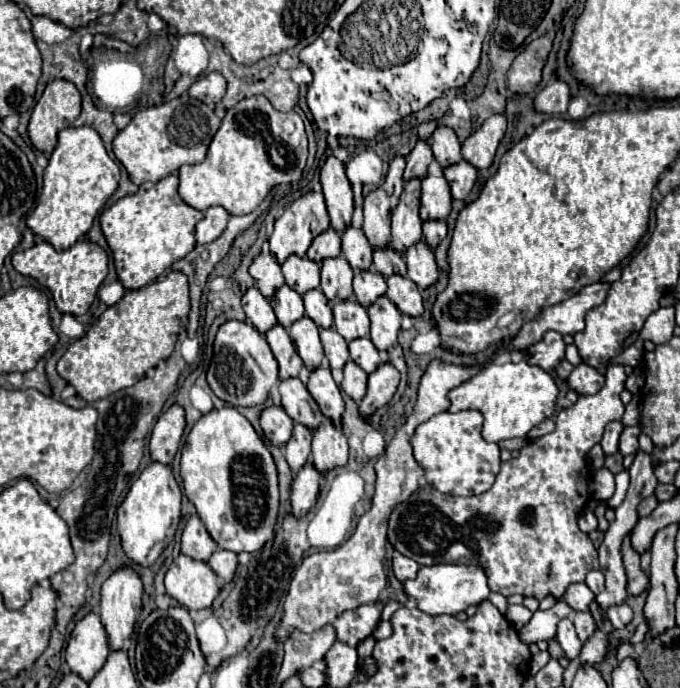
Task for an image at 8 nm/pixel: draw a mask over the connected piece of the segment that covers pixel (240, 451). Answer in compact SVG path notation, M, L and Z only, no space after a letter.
M237 408L211 410L191 428L181 450L181 480L185 496L221 550L257 552L273 536L279 510L277 468L271 452Z

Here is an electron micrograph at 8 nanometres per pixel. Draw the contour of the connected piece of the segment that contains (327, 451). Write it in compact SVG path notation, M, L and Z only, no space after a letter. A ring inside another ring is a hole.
M325 420L315 432L313 432L313 454L311 464L317 472L325 474L327 470L333 470L337 466L347 464L349 444L347 438L331 420Z

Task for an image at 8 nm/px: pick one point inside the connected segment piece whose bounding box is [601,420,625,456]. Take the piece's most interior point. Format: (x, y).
(610, 440)

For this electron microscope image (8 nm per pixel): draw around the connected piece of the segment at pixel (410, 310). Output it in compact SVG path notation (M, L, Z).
M395 274L387 278L387 286L387 298L401 310L401 314L413 318L423 314L423 300L415 282Z

